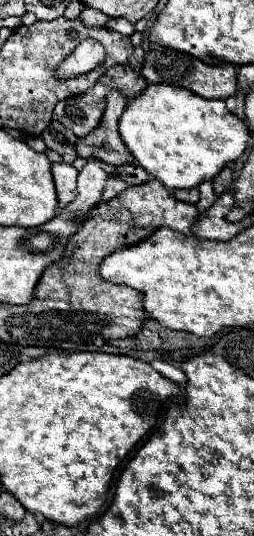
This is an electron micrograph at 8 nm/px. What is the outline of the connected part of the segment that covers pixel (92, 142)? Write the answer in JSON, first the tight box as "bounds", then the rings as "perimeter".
{"bounds":[76,90,134,166],"perimeter":[[[112,90],[106,96],[106,110],[104,110],[104,118],[98,124],[98,128],[90,132],[86,138],[76,140],[78,158],[98,156],[100,160],[112,166],[134,162],[132,154],[128,152],[128,148],[124,146],[118,134],[118,118],[122,116],[122,110],[126,104],[128,104],[128,98],[124,98],[122,92]]]}

